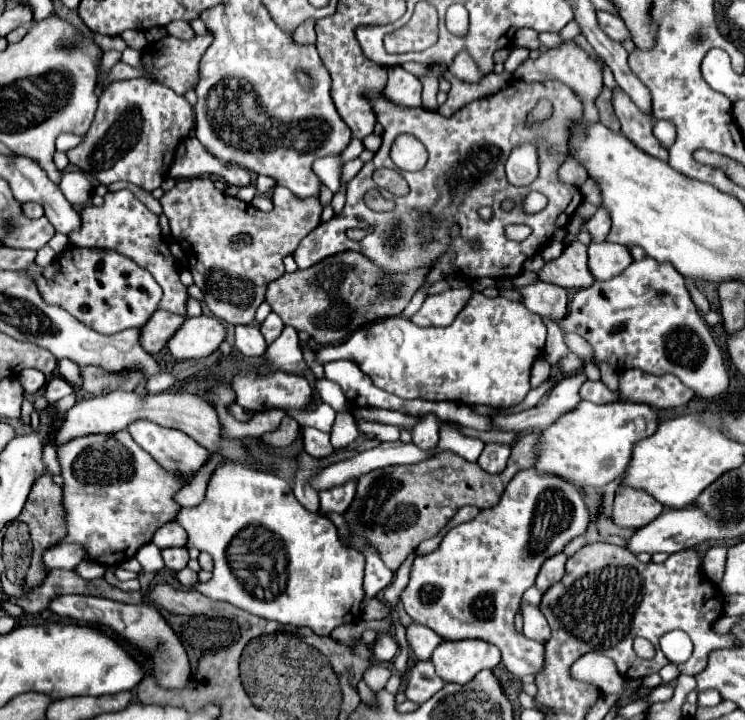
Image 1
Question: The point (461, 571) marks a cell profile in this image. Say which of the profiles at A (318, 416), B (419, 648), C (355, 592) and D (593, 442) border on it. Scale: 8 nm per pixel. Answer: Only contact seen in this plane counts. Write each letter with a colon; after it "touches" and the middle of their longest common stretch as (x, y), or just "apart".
A: apart
B: touches (430, 628)
C: apart
D: touches (559, 476)

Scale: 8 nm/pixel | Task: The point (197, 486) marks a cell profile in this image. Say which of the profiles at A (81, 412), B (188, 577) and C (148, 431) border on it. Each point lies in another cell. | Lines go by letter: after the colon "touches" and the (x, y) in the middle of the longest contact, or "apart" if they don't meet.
A: touches (219, 453)
B: apart
C: touches (201, 466)

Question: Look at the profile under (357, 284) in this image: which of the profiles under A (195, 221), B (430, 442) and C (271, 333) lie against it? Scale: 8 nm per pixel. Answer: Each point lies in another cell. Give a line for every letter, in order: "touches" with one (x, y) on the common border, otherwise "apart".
A: touches (271, 282)
B: apart
C: touches (279, 316)

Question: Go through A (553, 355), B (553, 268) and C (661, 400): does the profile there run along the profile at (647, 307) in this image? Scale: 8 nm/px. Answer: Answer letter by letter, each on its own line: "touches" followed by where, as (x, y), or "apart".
A: touches (560, 328)
B: touches (587, 286)
C: touches (662, 375)

